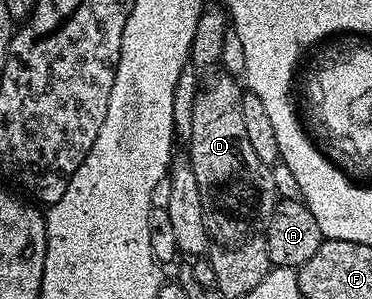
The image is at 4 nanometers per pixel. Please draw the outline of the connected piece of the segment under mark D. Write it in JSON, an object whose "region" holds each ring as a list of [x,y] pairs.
{"region":[[[219,71],[202,82],[193,103],[193,135],[189,142],[189,156],[197,187],[201,187],[201,207],[207,236],[216,246],[238,247],[266,230],[277,204],[277,186],[273,183],[271,166],[261,160],[245,135],[245,122],[241,112],[241,99],[245,89],[236,78]]]}

